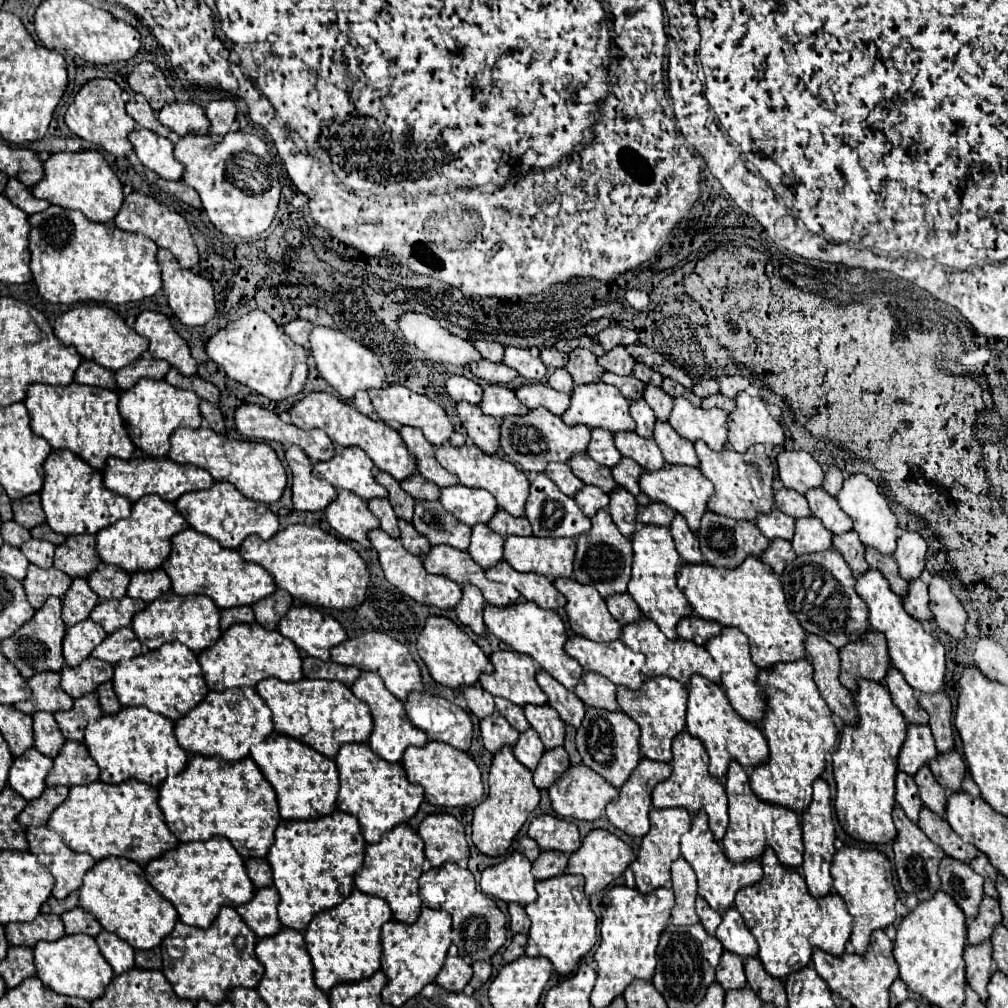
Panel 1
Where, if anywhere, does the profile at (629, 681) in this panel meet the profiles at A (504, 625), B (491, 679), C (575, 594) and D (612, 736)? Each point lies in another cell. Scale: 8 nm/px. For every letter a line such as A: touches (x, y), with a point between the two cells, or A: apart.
A: touches (571, 656)
B: apart
C: touches (595, 640)
D: apart

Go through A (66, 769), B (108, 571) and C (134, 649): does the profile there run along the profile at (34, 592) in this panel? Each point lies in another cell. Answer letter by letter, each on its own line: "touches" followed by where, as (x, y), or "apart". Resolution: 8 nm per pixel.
A: apart
B: apart
C: apart

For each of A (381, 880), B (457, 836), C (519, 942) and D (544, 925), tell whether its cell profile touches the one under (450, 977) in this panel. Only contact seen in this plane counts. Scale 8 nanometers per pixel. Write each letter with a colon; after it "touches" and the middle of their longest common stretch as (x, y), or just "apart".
A: apart
B: apart
C: apart
D: apart

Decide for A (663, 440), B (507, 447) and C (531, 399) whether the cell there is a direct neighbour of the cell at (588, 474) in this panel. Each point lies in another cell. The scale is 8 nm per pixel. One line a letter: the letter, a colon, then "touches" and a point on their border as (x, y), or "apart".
A: apart
B: touches (574, 453)
C: apart

